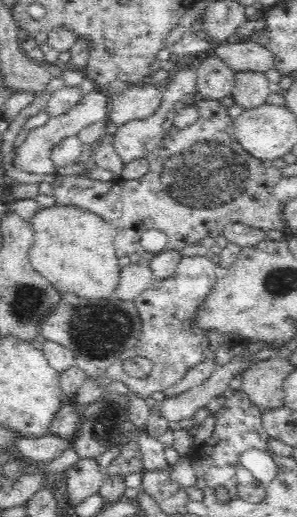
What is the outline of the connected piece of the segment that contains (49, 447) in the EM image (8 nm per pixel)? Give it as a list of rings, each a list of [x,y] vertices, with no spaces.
[[[61,436],[21,437],[17,440],[17,449],[23,455],[21,459],[35,459],[44,463],[53,461],[69,447],[70,440]]]

